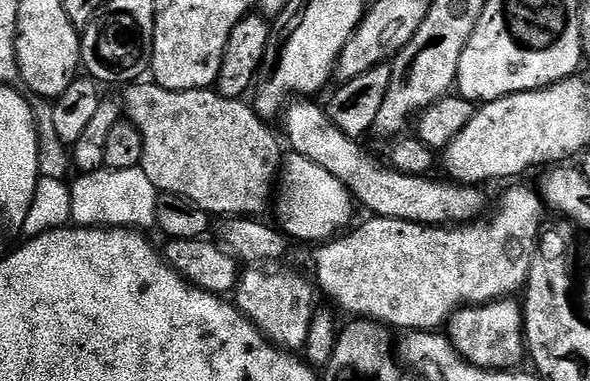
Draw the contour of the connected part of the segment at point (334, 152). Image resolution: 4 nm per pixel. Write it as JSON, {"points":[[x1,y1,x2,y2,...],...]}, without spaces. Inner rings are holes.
{"points":[[298,100,285,107,284,119,286,118,286,138,290,141,290,145,288,145,289,149,299,153,300,156,307,157,308,160,315,161,321,168,324,168,325,171,330,172,332,176,340,180,340,184,346,186,361,205,363,202,370,209,369,213,373,217,395,218,405,222,419,222,422,226,451,227,455,224,473,222,481,215,478,213,485,208,486,198,478,191,481,189,477,185,463,186,449,180,437,182,434,176,417,178,416,176,408,176,404,172,391,168,389,165,383,164,381,166,362,147,363,143,359,139,344,136,344,132,340,132,340,128,336,128,336,124,330,119,329,113,323,107,321,110,314,102,317,101]]}

